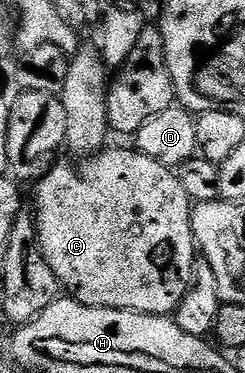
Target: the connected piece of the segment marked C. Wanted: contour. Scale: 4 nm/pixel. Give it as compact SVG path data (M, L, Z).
M103 147L101 152L95 152L93 156L87 156L81 161L78 172L70 164L55 163L48 174L33 185L34 208L36 223L38 225L38 248L44 254L52 274L58 279L59 285L66 288L73 299L84 302L88 306L100 306L101 308L115 308L116 310L128 310L129 312L143 312L153 316L170 316L180 306L180 302L186 297L186 291L190 285L192 266L196 259L196 245L194 243L194 231L190 225L190 213L192 201L190 195L184 190L177 171L171 170L167 165L156 162L156 158L148 158L148 154L139 152L133 147L110 148Z

